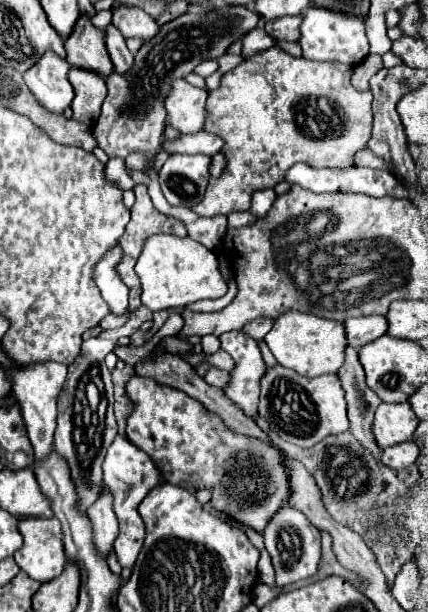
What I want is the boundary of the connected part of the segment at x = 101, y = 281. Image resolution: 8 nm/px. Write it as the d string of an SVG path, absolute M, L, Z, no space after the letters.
M116 244L104 252L104 256L94 264L94 282L102 292L102 298L108 302L112 314L124 314L128 308L128 290L120 280L116 266L122 260L122 248Z

